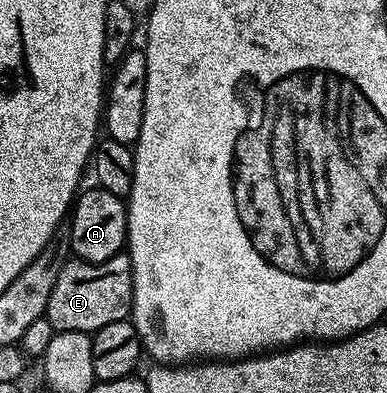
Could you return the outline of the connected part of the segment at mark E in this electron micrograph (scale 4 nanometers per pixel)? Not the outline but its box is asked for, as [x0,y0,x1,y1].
[45,254,133,334]

